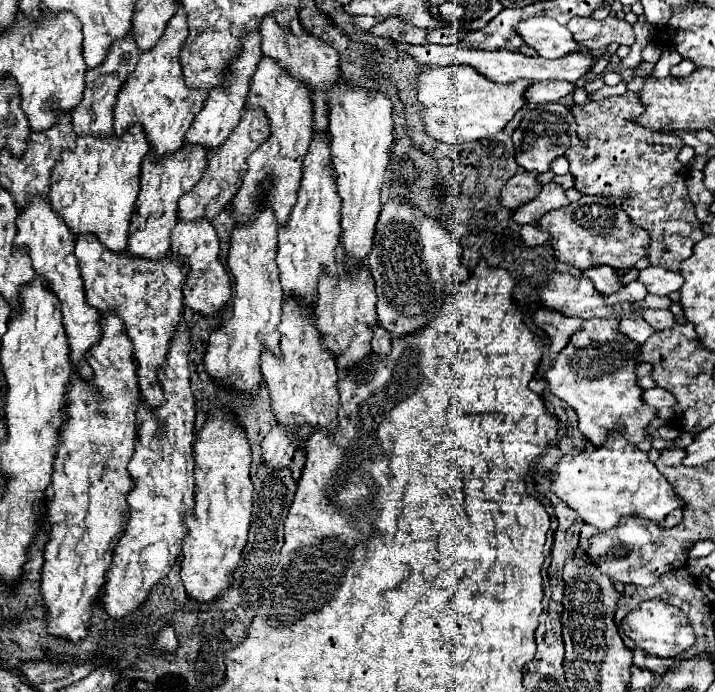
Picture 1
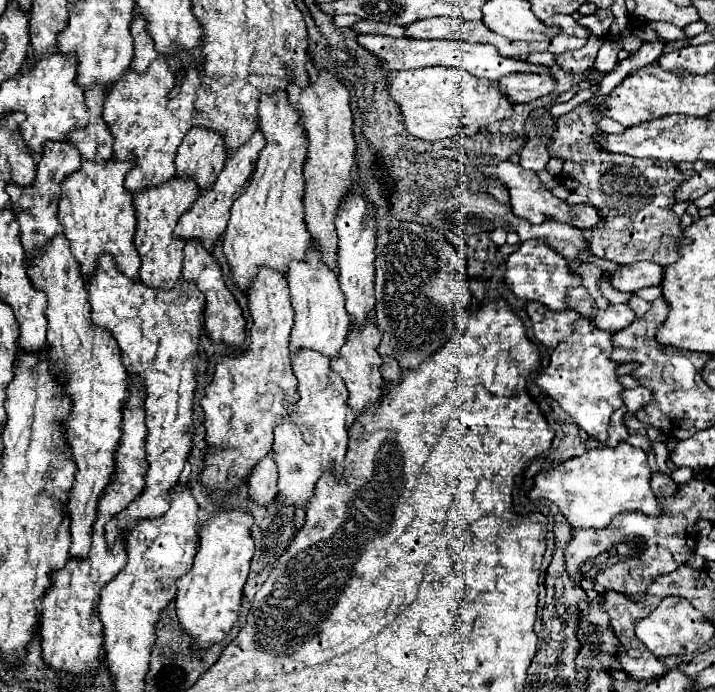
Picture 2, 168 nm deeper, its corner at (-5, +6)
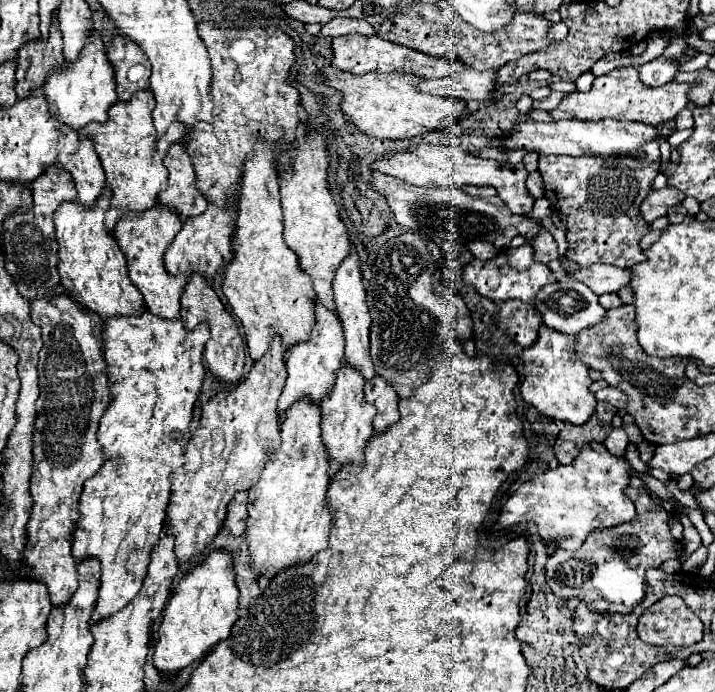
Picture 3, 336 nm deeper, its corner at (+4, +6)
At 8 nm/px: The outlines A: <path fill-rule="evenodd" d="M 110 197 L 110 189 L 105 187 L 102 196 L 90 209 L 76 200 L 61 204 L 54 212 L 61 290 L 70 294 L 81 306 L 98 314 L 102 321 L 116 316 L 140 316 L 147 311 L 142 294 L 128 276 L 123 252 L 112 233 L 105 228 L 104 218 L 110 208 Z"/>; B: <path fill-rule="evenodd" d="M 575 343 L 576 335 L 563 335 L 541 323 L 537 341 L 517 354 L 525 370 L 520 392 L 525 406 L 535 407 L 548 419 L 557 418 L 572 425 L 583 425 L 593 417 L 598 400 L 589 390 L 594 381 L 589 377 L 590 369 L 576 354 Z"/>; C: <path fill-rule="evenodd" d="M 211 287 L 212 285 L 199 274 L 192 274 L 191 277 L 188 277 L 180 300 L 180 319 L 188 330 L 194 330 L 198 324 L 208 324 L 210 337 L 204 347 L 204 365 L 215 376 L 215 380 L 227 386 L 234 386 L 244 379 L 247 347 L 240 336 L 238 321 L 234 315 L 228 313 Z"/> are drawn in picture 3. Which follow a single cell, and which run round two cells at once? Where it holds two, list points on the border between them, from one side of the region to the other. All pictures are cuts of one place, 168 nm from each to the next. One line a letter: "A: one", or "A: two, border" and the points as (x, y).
A: one
B: one
C: one

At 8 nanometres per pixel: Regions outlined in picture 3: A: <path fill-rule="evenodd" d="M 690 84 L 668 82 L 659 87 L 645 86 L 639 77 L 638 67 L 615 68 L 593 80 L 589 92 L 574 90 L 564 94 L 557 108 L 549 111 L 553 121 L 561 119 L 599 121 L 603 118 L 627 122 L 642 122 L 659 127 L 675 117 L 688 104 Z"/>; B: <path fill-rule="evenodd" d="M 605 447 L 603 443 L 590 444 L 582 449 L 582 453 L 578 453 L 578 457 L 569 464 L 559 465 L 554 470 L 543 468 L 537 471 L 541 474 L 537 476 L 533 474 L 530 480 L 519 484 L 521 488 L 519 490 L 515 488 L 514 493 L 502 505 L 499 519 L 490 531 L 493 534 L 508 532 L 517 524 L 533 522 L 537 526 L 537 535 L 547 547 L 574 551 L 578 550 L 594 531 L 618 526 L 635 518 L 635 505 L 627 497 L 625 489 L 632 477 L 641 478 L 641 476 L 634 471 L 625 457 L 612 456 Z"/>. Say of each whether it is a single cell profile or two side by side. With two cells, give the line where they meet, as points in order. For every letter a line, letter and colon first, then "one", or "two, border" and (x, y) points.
A: one
B: one

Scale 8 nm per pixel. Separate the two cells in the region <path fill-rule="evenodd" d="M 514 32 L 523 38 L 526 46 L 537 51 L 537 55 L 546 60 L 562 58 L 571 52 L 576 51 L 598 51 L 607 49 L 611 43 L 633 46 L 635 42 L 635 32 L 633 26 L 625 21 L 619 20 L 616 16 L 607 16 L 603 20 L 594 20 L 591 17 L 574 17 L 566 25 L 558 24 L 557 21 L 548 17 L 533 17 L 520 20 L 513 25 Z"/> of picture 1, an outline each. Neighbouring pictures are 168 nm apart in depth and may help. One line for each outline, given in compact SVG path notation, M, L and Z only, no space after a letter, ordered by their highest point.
M607 16L603 20L594 20L591 17L574 17L566 24L575 43L583 51L598 51L607 49L611 43L633 46L635 32L633 26L616 16Z
M548 17L520 20L513 28L514 32L523 38L526 46L535 49L537 55L546 60L562 58L571 52L581 50L566 25L558 24Z

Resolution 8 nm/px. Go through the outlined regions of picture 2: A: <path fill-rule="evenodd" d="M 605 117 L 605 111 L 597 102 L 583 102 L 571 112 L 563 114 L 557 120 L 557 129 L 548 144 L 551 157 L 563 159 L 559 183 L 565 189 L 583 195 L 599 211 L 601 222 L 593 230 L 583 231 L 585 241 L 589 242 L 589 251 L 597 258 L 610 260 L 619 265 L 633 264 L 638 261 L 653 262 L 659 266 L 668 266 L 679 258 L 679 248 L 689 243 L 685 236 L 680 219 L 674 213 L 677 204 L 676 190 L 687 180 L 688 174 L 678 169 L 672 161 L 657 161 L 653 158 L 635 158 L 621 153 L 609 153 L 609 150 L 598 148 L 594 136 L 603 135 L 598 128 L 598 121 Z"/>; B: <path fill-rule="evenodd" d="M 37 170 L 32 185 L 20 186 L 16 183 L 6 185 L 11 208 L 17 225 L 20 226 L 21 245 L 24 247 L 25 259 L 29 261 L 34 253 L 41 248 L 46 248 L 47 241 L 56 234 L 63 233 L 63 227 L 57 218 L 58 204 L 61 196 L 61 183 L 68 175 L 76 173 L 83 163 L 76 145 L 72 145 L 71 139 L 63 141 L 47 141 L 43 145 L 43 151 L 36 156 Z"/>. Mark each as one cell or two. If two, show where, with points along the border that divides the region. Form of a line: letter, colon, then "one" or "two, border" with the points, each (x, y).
A: one
B: one

